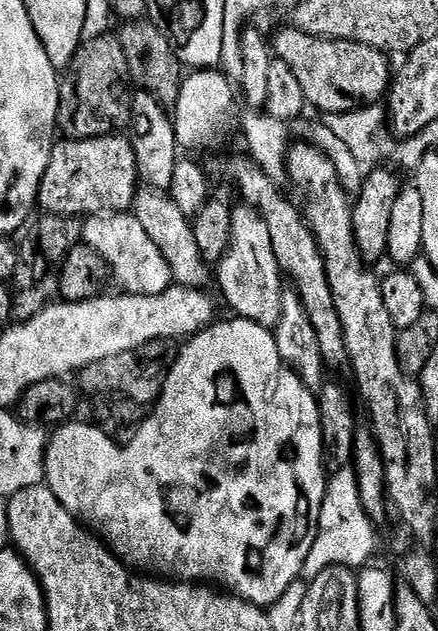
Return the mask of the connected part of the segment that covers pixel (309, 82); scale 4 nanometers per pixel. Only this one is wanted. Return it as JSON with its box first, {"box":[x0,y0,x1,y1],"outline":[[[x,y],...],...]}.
{"box":[273,28,393,113],"outline":[[[288,28],[288,30],[281,31],[280,34],[276,36],[275,40],[273,38],[273,54],[276,59],[289,64],[289,68],[291,68],[294,75],[297,76],[298,83],[301,84],[301,88],[303,89],[306,98],[306,105],[311,108],[316,106],[318,109],[317,111],[322,113],[347,113],[350,110],[360,110],[363,107],[374,106],[382,103],[384,99],[388,97],[393,81],[393,66],[391,70],[392,59],[384,54],[382,50],[378,50],[372,46],[366,46],[360,42],[346,42],[345,40],[337,40],[336,38],[319,38],[315,34],[307,34],[303,30]]]}

